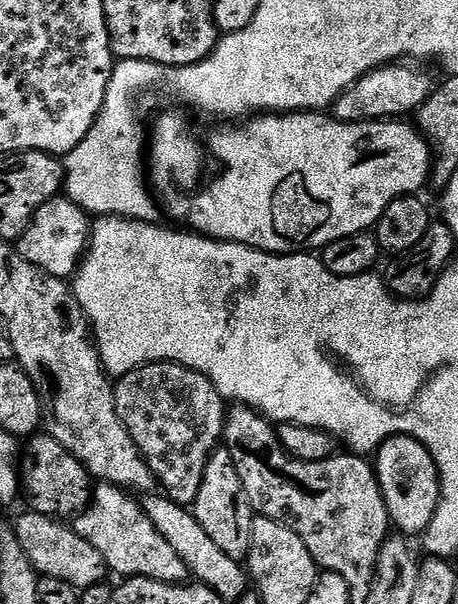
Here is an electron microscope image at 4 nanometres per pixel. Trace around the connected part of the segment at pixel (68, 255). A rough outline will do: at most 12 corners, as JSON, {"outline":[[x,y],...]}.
{"outline":[[60,196],[41,204],[17,249],[67,280],[83,261],[87,211]]}

